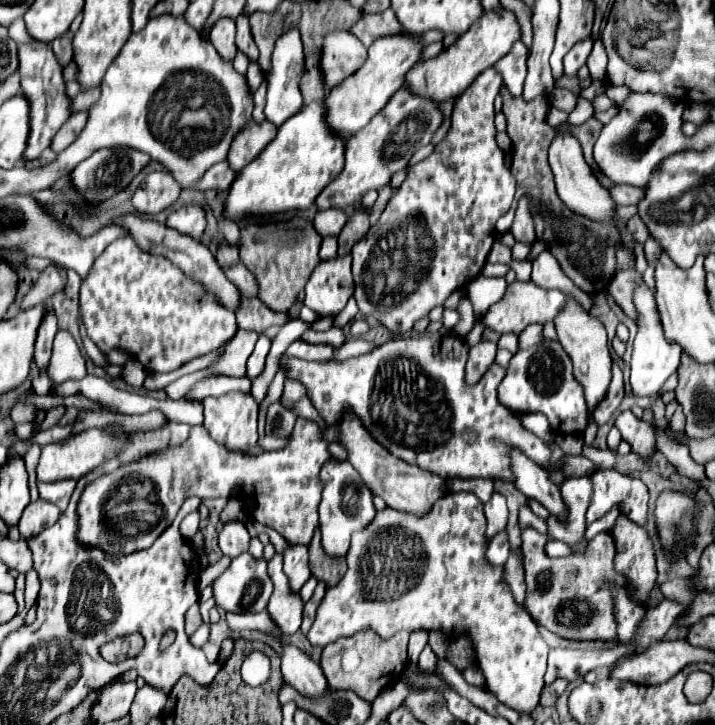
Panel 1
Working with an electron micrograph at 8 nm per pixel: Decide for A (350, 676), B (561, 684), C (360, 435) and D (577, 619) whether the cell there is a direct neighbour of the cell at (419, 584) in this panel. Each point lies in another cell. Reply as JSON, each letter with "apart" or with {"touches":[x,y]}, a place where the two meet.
{"A":{"touches":[372,630]},"B":{"touches":[540,694]},"C":{"touches":[413,512]},"D":{"touches":[530,615]}}

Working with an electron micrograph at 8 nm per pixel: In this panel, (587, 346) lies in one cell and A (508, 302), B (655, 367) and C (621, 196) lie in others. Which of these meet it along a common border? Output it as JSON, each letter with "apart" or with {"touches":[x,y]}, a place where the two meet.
{"A":{"touches":[560,307]},"B":"apart","C":"apart"}

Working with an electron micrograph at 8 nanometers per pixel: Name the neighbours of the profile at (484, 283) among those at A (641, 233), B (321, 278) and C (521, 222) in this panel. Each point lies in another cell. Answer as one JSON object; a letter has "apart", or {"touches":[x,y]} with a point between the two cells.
{"A":"apart","B":"apart","C":"apart"}

